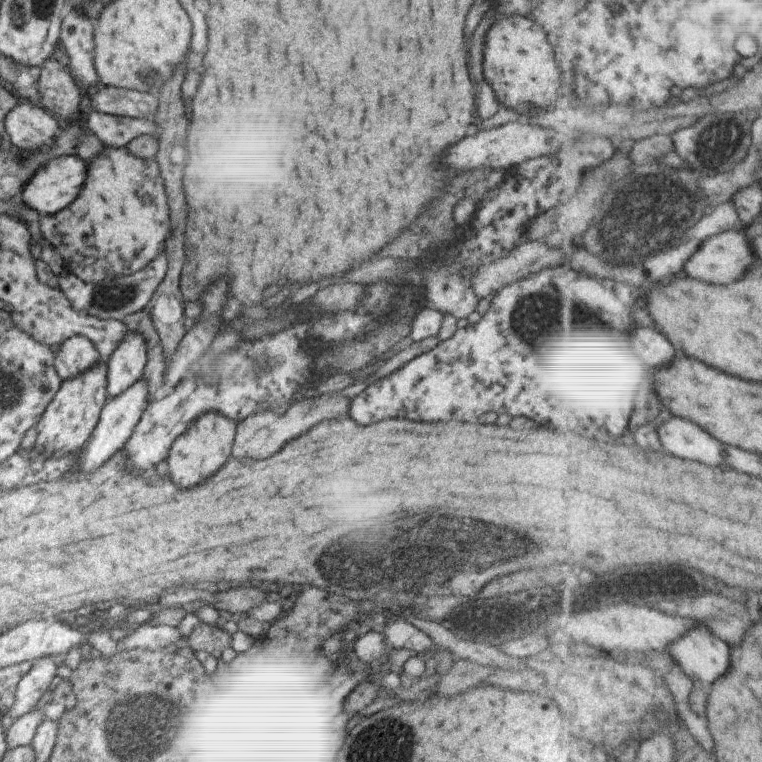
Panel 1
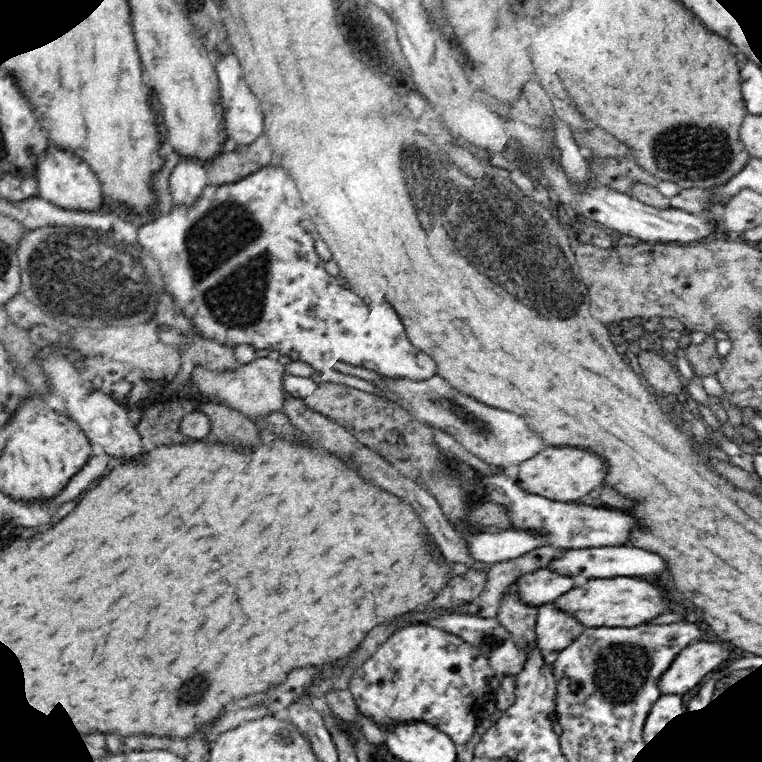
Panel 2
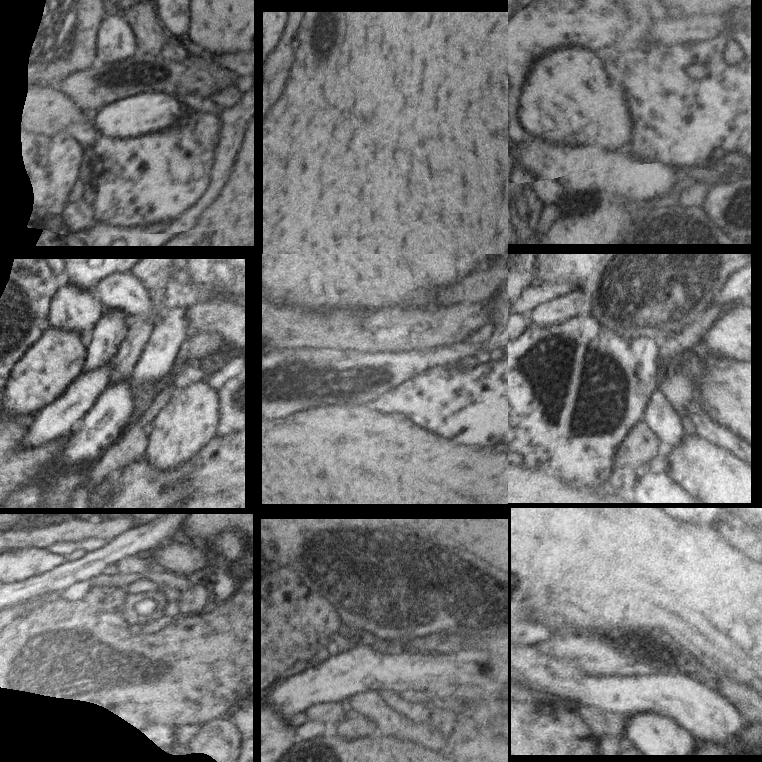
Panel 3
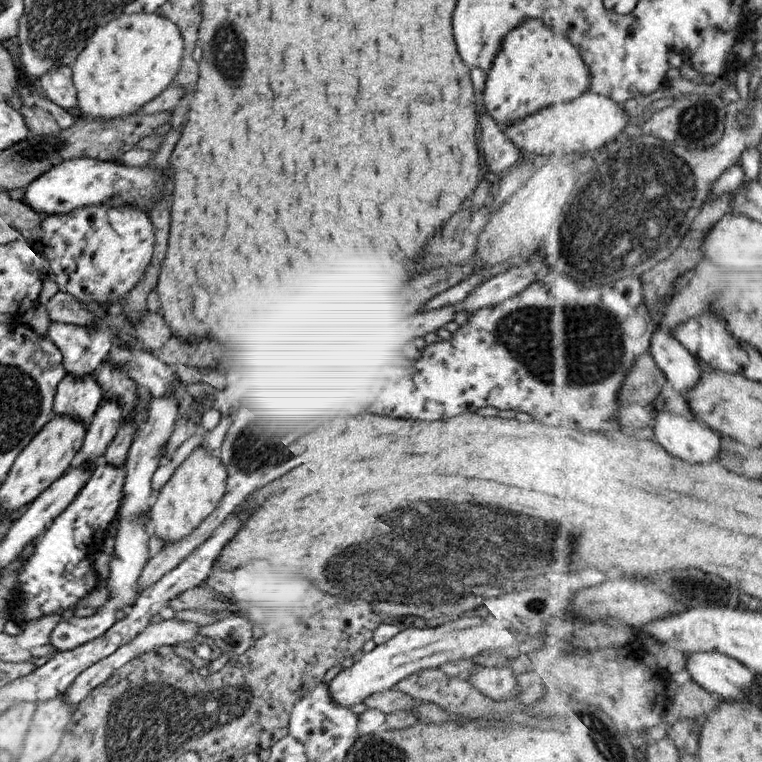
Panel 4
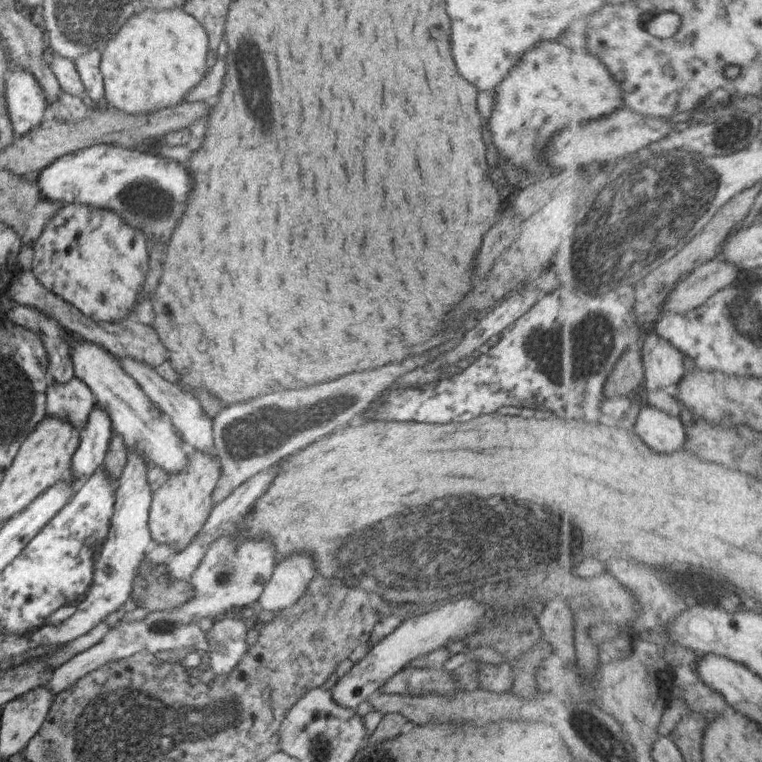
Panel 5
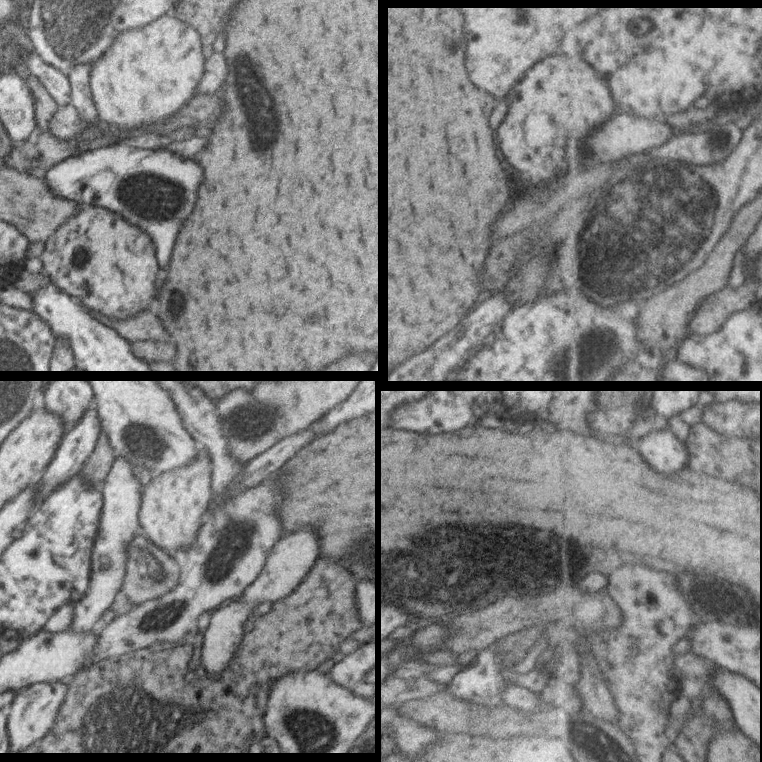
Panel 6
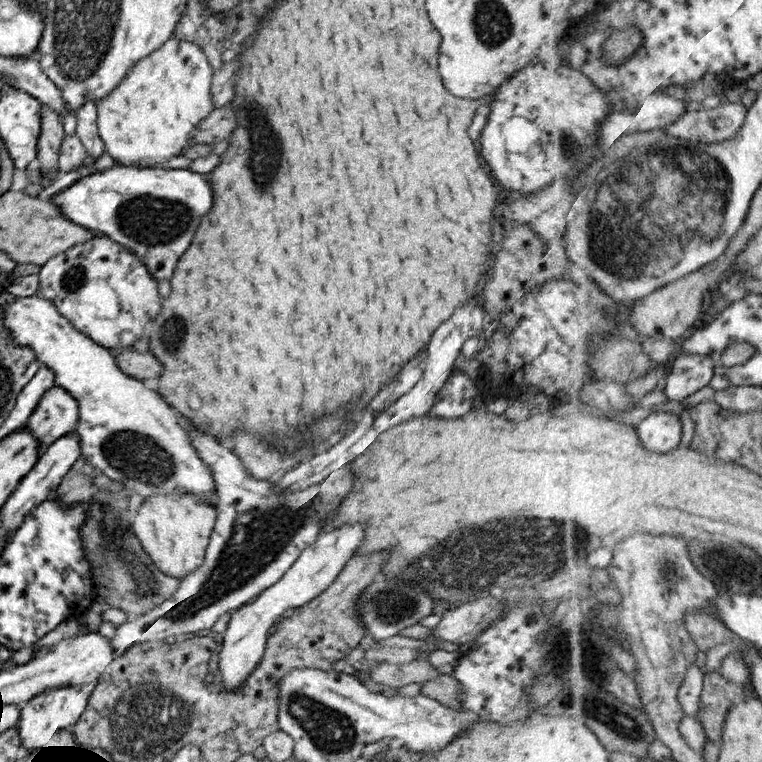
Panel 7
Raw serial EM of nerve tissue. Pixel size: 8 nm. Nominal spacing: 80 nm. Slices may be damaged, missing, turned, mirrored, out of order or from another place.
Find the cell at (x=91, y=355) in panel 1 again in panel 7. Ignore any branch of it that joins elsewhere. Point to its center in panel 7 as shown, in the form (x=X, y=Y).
(x=55, y=416)

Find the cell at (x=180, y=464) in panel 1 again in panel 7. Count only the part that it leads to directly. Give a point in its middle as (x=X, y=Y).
(x=173, y=531)

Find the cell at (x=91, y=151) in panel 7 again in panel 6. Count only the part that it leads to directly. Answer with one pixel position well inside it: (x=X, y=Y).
(x=82, y=99)

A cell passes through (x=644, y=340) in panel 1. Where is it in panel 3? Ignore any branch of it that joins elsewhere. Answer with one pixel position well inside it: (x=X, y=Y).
(x=664, y=418)

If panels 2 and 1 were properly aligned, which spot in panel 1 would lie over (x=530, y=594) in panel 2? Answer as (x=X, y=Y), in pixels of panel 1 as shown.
(x=118, y=363)

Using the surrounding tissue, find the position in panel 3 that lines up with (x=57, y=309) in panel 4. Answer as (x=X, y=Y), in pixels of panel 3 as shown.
(x=69, y=215)

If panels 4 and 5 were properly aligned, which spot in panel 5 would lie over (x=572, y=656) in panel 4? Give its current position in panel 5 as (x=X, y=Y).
(x=575, y=656)

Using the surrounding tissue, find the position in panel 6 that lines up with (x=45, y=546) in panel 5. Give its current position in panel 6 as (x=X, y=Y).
(x=39, y=535)

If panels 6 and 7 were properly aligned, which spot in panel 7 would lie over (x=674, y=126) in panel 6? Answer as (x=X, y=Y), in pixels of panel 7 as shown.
(x=680, y=102)

